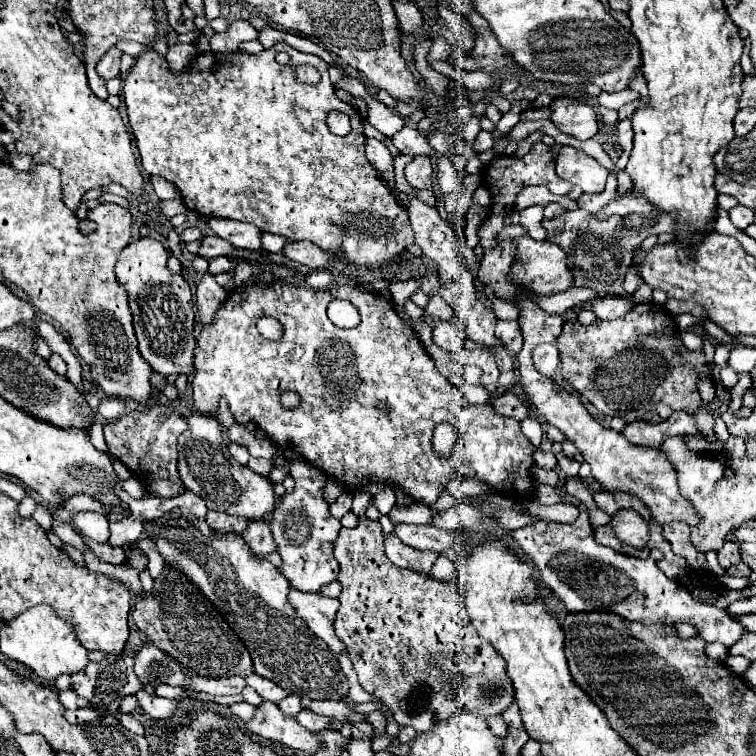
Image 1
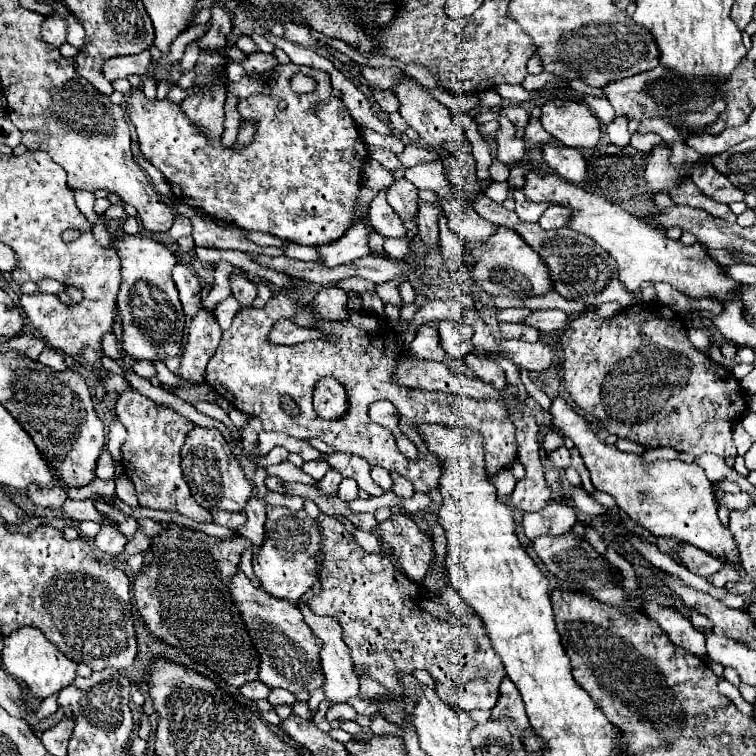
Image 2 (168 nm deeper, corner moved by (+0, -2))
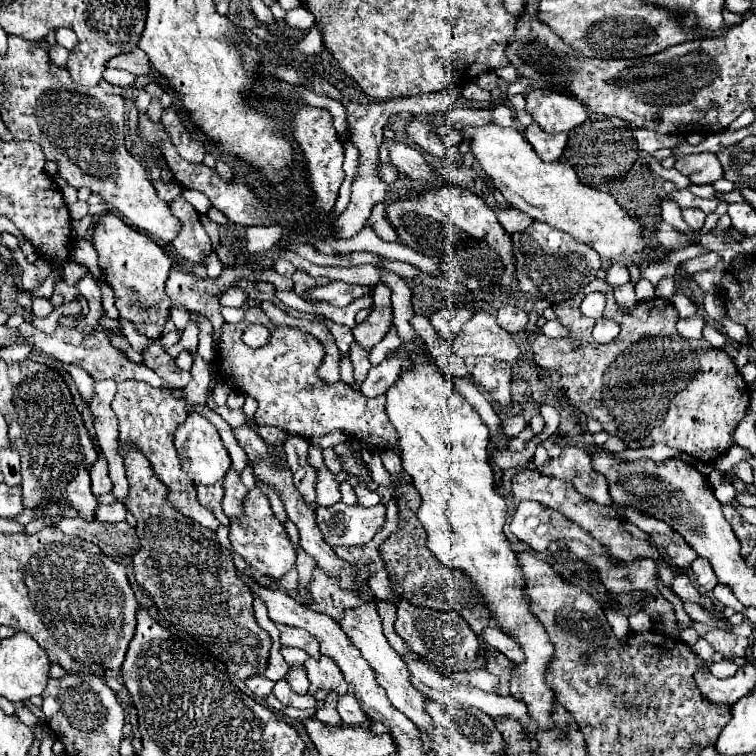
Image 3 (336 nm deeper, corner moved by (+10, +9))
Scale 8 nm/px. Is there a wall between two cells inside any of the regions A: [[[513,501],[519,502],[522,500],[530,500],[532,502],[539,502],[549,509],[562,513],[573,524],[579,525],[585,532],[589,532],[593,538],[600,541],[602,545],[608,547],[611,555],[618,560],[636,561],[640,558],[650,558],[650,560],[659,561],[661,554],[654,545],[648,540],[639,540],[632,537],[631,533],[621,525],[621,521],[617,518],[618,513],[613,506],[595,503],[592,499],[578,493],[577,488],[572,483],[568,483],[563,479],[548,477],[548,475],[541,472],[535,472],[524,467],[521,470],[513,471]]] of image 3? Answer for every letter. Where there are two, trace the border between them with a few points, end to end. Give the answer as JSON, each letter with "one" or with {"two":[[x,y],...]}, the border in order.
{"A":"one"}

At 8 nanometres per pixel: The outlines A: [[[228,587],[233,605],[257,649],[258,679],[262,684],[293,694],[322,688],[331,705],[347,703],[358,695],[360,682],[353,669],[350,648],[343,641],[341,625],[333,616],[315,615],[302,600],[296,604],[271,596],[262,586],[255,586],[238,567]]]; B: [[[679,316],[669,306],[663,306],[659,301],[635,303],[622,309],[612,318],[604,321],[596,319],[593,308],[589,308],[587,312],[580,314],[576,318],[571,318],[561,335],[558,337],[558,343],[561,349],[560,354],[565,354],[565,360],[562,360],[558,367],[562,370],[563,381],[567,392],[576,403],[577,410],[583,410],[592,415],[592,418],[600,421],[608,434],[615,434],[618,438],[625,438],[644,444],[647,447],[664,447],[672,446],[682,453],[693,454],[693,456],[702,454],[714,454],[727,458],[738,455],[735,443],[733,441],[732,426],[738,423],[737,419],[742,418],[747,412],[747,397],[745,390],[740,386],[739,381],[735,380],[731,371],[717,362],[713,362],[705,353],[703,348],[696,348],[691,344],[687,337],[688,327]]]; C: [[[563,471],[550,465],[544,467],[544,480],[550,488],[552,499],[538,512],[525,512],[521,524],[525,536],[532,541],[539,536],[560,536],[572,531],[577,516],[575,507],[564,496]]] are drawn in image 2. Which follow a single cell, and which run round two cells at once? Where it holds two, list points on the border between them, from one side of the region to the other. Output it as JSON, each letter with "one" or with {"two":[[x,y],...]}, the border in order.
{"A":{"two":[[297,604],[303,620],[321,643],[319,668],[323,675],[322,688]]},"B":"one","C":"one"}

